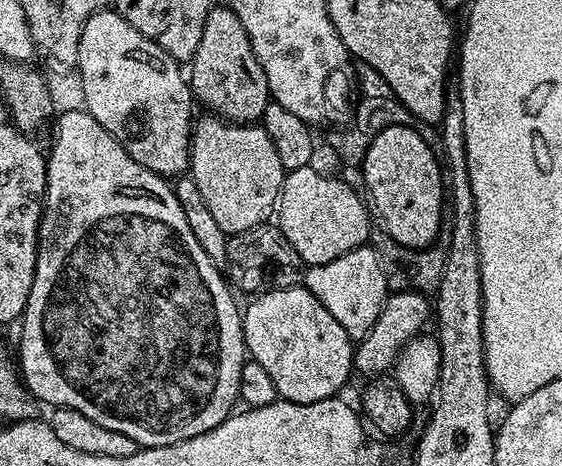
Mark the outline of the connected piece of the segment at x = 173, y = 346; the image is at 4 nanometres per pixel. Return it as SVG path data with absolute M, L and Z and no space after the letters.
M79 109L79 111L66 111L57 116L54 131L54 148L48 151L46 160L46 201L42 204L42 220L38 226L38 256L36 257L36 273L32 281L32 293L28 297L28 305L23 311L20 320L20 330L22 332L22 342L17 344L16 359L20 364L20 378L26 384L27 391L35 400L50 403L51 408L67 407L68 409L76 409L80 413L84 413L84 417L92 417L92 421L96 421L99 425L104 425L104 429L116 429L116 433L124 433L124 437L132 437L132 441L138 443L139 448L143 447L167 447L173 443L180 441L188 441L197 435L208 433L216 425L220 425L235 410L234 403L239 402L238 390L240 389L240 373L242 372L242 364L247 362L248 352L246 349L246 338L242 336L242 317L243 312L240 307L234 304L234 299L230 296L230 291L226 288L226 283L222 280L223 272L215 267L214 262L208 257L208 253L204 253L204 249L200 249L200 245L196 242L196 237L192 237L192 229L188 229L188 221L184 221L184 209L180 209L180 201L174 196L171 184L167 182L163 176L153 175L148 169L144 169L126 150L124 150L113 137L105 131L100 125L100 121L96 121L90 116L89 111Z

